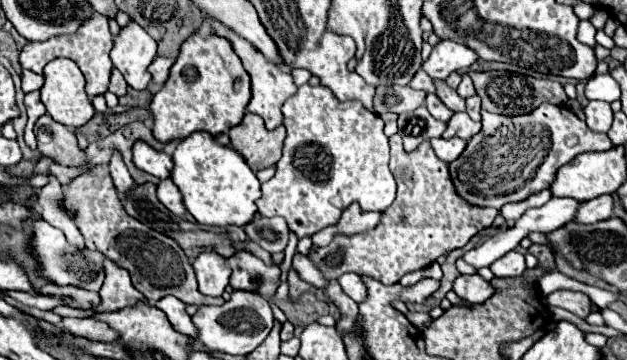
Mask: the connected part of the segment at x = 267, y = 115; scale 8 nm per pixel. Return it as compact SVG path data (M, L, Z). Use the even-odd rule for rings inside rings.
M212 23L212 31L214 31L216 35L222 35L222 37L226 37L226 39L230 39L230 41L232 41L234 51L238 53L238 57L242 59L242 63L244 63L246 71L248 71L248 73L250 73L250 77L252 77L252 99L250 99L248 111L250 111L250 113L260 115L260 117L264 119L264 123L266 123L266 127L268 127L268 129L276 129L276 127L280 127L280 125L282 125L282 121L284 121L282 105L284 105L284 101L286 101L286 99L290 99L292 95L296 95L294 91L298 91L298 87L296 87L296 83L294 83L292 75L290 75L288 71L280 69L280 67L274 67L274 63L270 63L268 59L264 59L264 55L262 55L262 53L258 53L250 43L246 43L246 39L242 39L242 37L238 37L238 35L234 35L230 29L222 27L220 23Z

